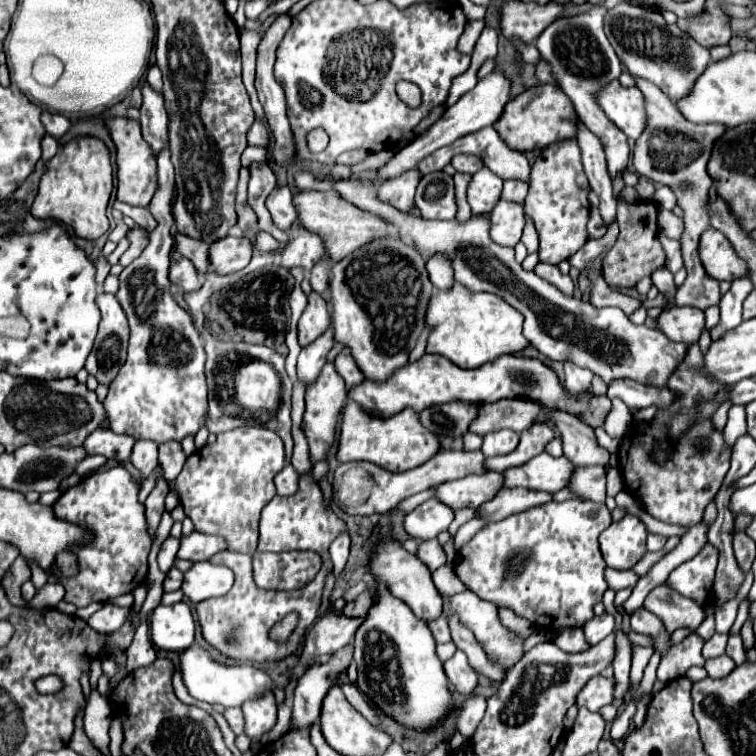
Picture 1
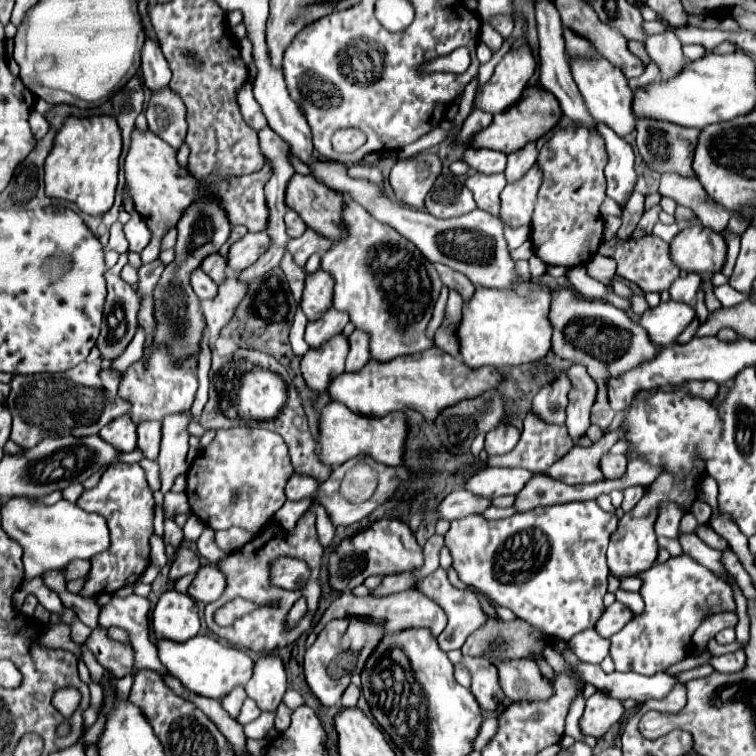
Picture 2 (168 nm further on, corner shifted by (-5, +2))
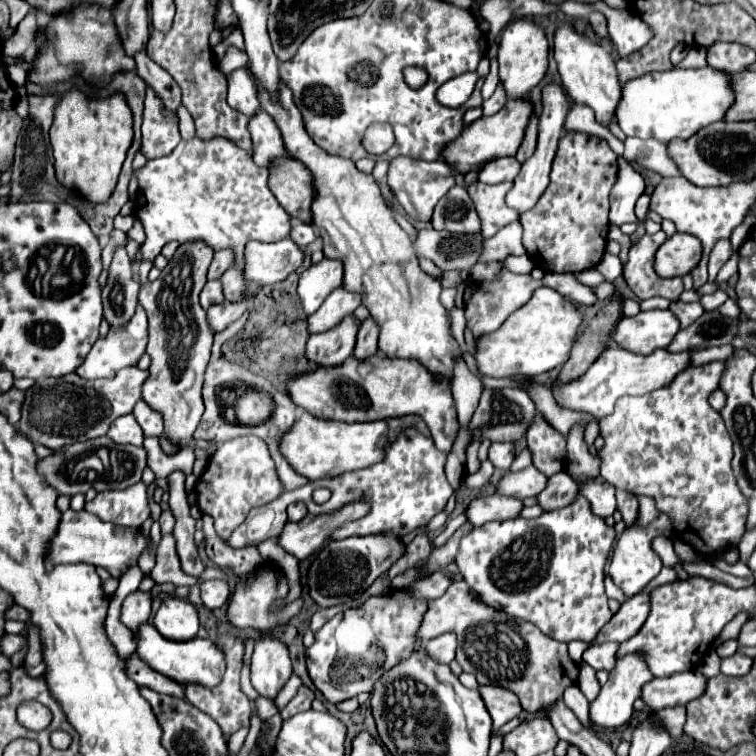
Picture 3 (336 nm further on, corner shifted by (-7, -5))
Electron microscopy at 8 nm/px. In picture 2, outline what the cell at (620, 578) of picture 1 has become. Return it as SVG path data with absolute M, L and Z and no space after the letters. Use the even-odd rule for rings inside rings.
M689 555L671 557L665 563L655 563L651 571L643 571L643 575L637 577L643 581L639 591L647 607L643 615L651 615L651 619L643 619L643 615L639 619L631 619L631 623L627 623L609 639L611 657L617 671L635 671L641 675L655 675L665 671L669 665L687 657L685 645L691 641L691 635L707 613L735 611L731 587Z

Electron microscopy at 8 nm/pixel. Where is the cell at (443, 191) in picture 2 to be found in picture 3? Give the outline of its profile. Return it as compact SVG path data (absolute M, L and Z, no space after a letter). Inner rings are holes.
M455 186L447 192L445 198L439 200L431 226L435 230L449 230L455 234L479 234L481 222L475 212L473 200L465 186Z

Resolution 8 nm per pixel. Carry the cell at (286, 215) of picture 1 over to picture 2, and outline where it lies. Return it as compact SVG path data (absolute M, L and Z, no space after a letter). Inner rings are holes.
M287 209L287 215L285 215L285 225L287 225L287 235L289 235L289 237L299 237L299 235L303 235L303 231L307 229L307 225L303 227L301 217L299 217L293 209Z

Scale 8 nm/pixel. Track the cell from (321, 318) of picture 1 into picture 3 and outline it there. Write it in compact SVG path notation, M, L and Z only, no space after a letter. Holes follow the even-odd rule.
M323 258L319 264L311 264L299 276L299 298L305 308L305 314L313 314L333 292L333 288L343 282L343 264L339 260Z

